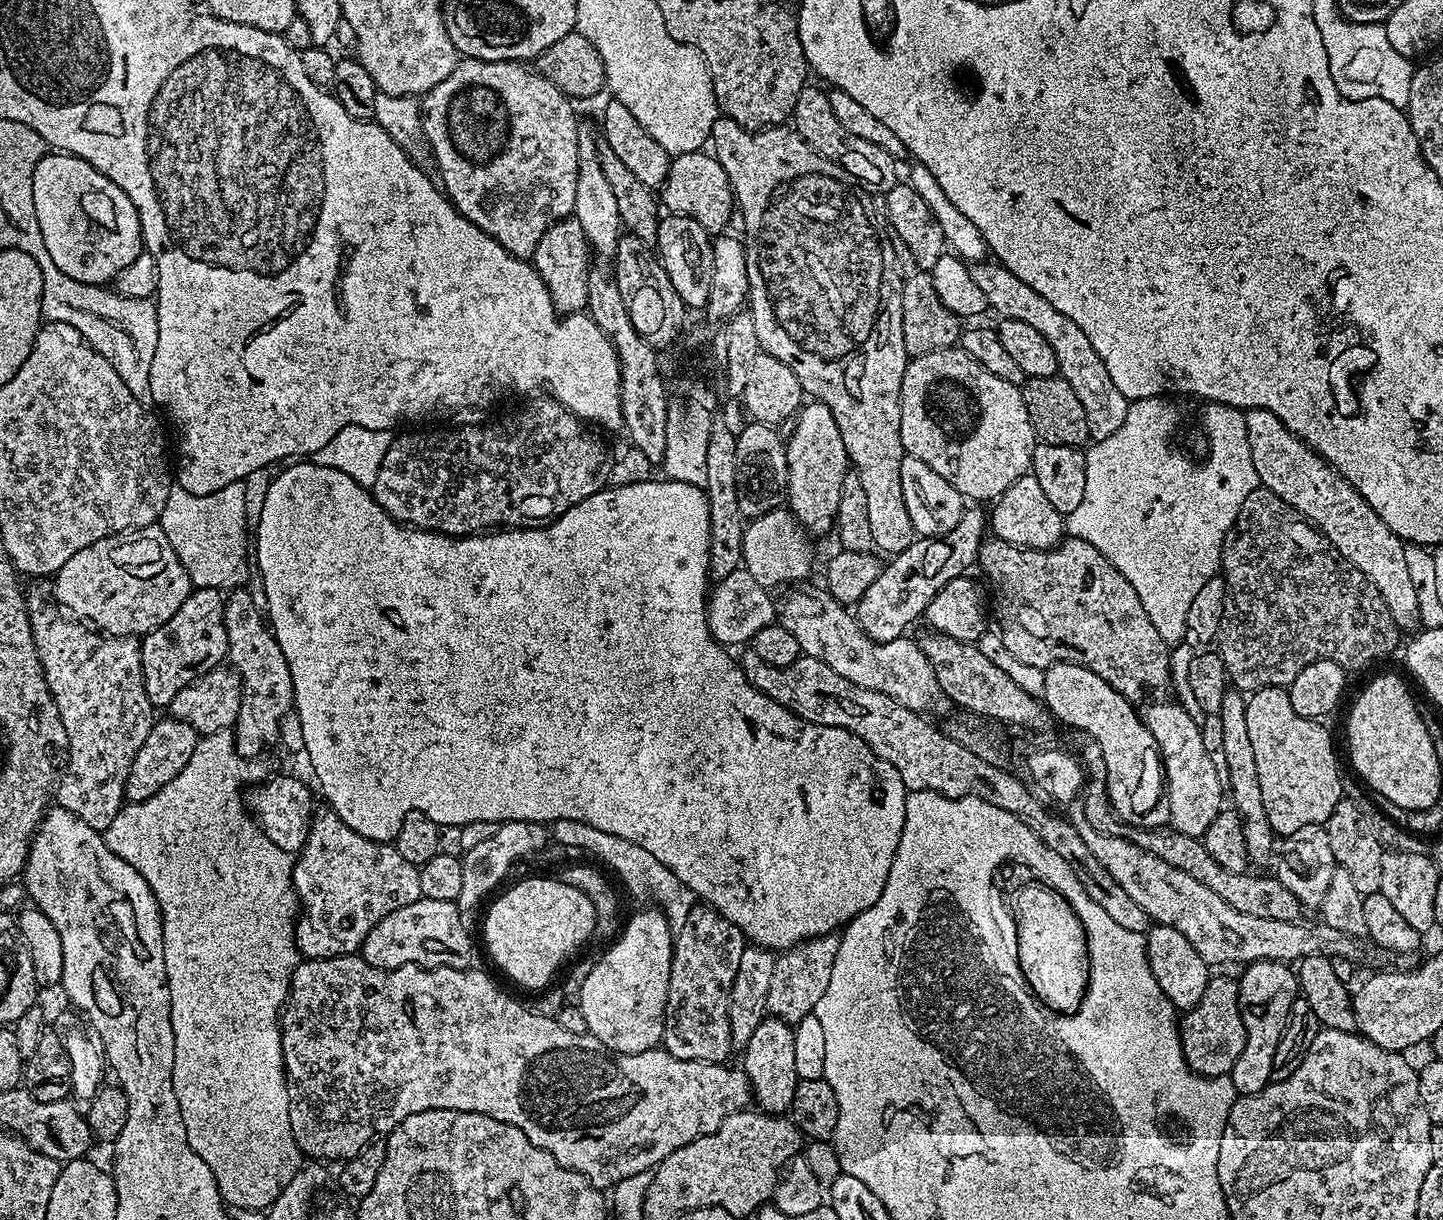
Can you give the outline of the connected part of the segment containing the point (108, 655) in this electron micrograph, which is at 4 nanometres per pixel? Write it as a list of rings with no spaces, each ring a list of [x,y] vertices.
[[[44,596],[27,597],[28,601],[28,617],[32,623],[32,637],[36,643],[38,650],[38,658],[42,662],[42,670],[44,677],[48,683],[48,689],[52,695],[53,702],[58,706],[58,720],[68,727],[68,773],[64,776],[64,781],[57,783],[54,788],[54,800],[57,805],[66,810],[70,810],[82,822],[86,822],[86,826],[90,826],[94,830],[98,830],[101,834],[108,829],[110,822],[114,822],[114,818],[124,807],[126,797],[126,781],[132,773],[134,766],[134,758],[138,754],[138,750],[142,750],[142,742],[146,742],[146,738],[150,734],[154,723],[154,706],[150,702],[150,698],[146,694],[146,686],[144,685],[144,675],[142,674],[142,658],[140,657],[140,640],[131,636],[108,636],[100,638],[96,644],[96,640],[92,637],[93,629],[87,623],[81,622],[76,618],[67,618],[68,620],[60,620],[62,615],[61,609],[55,603],[50,602]]]

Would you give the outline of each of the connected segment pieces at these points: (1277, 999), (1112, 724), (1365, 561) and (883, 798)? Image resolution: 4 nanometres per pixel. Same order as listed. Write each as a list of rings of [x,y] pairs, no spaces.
[[[1254,960],[1238,976],[1240,985],[1240,1013],[1246,1026],[1246,1046],[1234,1062],[1232,1085],[1237,1097],[1253,1096],[1273,1083],[1274,1050],[1292,1017],[1292,1003],[1298,999],[1298,976],[1283,960]]]
[[[1051,664],[1043,669],[1044,686],[1042,699],[1045,708],[1052,713],[1057,721],[1069,724],[1069,729],[1084,732],[1097,740],[1102,748],[1102,756],[1106,762],[1106,786],[1109,802],[1116,815],[1124,822],[1140,828],[1162,828],[1169,823],[1167,811],[1152,812],[1161,807],[1166,796],[1166,781],[1164,778],[1164,761],[1161,760],[1156,747],[1154,734],[1144,724],[1141,713],[1135,712],[1133,701],[1128,700],[1118,690],[1114,690],[1105,680],[1098,678],[1094,670],[1083,668],[1077,664]]]
[[[1249,408],[1244,412],[1246,418],[1246,434],[1250,438],[1250,458],[1254,458],[1254,470],[1258,474],[1261,485],[1269,488],[1275,496],[1282,498],[1295,512],[1300,513],[1309,524],[1315,524],[1344,560],[1350,561],[1362,575],[1380,591],[1394,622],[1399,626],[1401,633],[1412,634],[1417,631],[1420,624],[1420,611],[1418,610],[1418,590],[1414,590],[1414,582],[1410,579],[1410,570],[1406,566],[1406,544],[1399,536],[1395,536],[1374,514],[1372,507],[1358,494],[1353,484],[1340,475],[1331,464],[1326,463],[1310,445],[1299,440],[1280,419],[1270,410]]]
[[[292,462],[281,467],[280,473],[273,475],[269,482],[265,505],[259,519],[254,524],[254,566],[260,570],[260,578],[264,582],[262,591],[266,600],[266,618],[273,632],[276,633],[278,646],[282,646],[282,654],[286,654],[286,666],[290,666],[292,679],[292,698],[294,711],[302,722],[302,733],[305,738],[303,755],[308,756],[312,763],[312,772],[324,791],[327,807],[333,808],[350,826],[350,830],[358,830],[362,838],[395,841],[398,830],[402,830],[402,818],[411,812],[426,814],[435,824],[447,826],[456,824],[463,826],[470,822],[482,822],[487,825],[491,820],[507,822],[509,820],[531,820],[533,822],[555,822],[557,820],[577,820],[587,822],[598,830],[606,830],[606,834],[626,838],[626,842],[634,842],[634,846],[642,846],[666,866],[686,885],[707,907],[721,912],[743,934],[745,941],[755,947],[769,950],[787,950],[795,948],[804,940],[815,940],[817,936],[827,936],[843,929],[849,920],[862,914],[878,898],[882,898],[882,886],[886,886],[886,878],[890,874],[890,866],[894,862],[894,854],[898,850],[898,838],[902,838],[902,826],[906,822],[906,798],[909,791],[905,788],[898,770],[890,766],[862,738],[855,736],[850,730],[842,730],[838,726],[822,726],[814,722],[806,722],[798,714],[794,714],[786,706],[774,702],[766,694],[762,694],[746,678],[740,668],[740,661],[731,656],[725,645],[717,642],[710,634],[708,625],[708,601],[710,577],[710,506],[704,488],[693,484],[669,480],[667,478],[651,478],[648,481],[636,482],[634,485],[605,486],[590,498],[578,502],[566,514],[553,520],[546,528],[510,528],[492,530],[487,534],[471,536],[446,536],[443,532],[428,532],[425,528],[405,526],[389,514],[373,498],[369,489],[363,488],[350,474],[342,474],[342,470],[334,470],[330,466],[322,466],[311,462]]]

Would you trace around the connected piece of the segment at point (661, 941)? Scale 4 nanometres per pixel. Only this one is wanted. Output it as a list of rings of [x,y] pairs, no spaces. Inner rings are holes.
[[[647,907],[641,912],[634,913],[629,920],[627,917],[622,931],[611,941],[612,949],[595,961],[586,982],[582,985],[578,1003],[582,1010],[582,1018],[586,1018],[588,1032],[594,1038],[598,1038],[598,1042],[605,1044],[610,1051],[631,1056],[657,1047],[663,1041],[666,994],[670,986],[672,969],[673,929],[659,907]]]

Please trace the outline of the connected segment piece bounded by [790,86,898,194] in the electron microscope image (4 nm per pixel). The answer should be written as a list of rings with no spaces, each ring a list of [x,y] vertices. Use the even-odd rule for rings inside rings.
[[[805,86],[798,94],[798,102],[794,102],[790,120],[796,133],[819,156],[842,166],[842,170],[850,174],[853,180],[865,189],[873,193],[877,192],[876,194],[883,194],[897,184],[897,161],[886,150],[882,150],[882,146],[874,146],[874,142],[866,142],[866,138],[858,138],[858,134],[850,134],[850,130],[846,130],[846,126],[842,126],[842,122],[834,118],[834,110],[830,110],[828,92],[825,89]]]

